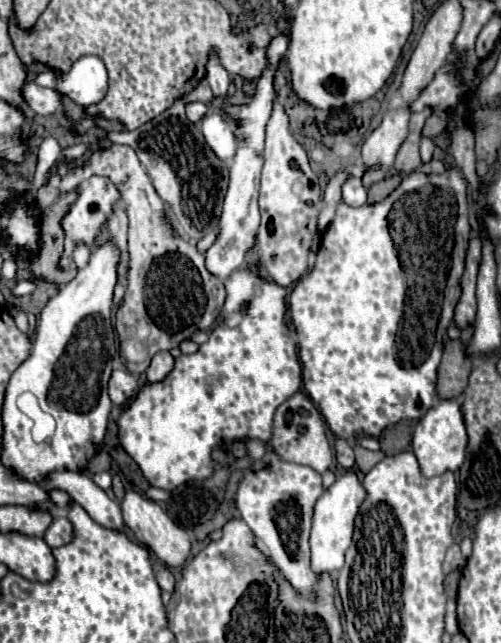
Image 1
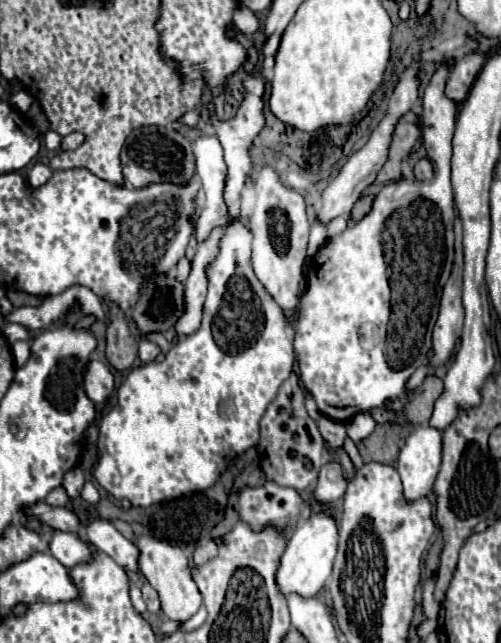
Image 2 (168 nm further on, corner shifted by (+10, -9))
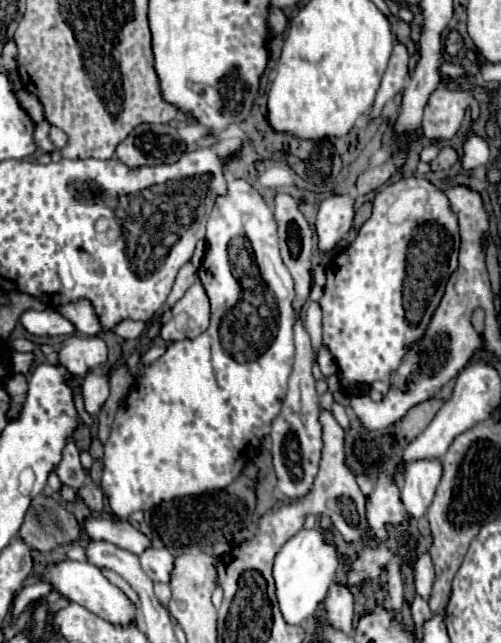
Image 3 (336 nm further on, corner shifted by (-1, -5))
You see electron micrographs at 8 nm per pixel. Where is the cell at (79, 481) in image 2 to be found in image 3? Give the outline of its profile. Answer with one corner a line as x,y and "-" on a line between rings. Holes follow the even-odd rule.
73,441
67,443
67,451
63,451
63,463
59,463
57,477
61,479
63,485
73,487
75,491
79,491
87,481
87,471
79,461
79,449
75,447

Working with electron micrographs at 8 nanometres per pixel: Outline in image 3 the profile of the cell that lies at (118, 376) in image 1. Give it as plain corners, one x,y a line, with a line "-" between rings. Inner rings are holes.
71,337
59,349
59,361
77,377
85,379
91,371
107,365
107,345
99,337

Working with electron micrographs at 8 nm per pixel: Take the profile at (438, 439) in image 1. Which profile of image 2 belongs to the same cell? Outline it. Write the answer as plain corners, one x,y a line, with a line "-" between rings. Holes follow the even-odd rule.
418,427
398,457
398,473
408,503
428,495
436,481
442,461
442,433
434,427

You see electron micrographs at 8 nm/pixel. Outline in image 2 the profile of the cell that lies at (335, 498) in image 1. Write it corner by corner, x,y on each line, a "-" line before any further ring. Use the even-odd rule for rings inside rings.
316,513
300,527
294,529
286,551
280,557
280,565
276,569
276,585
282,595
302,595
304,599
314,597
326,583
332,573
332,563
338,549
338,527
328,513

